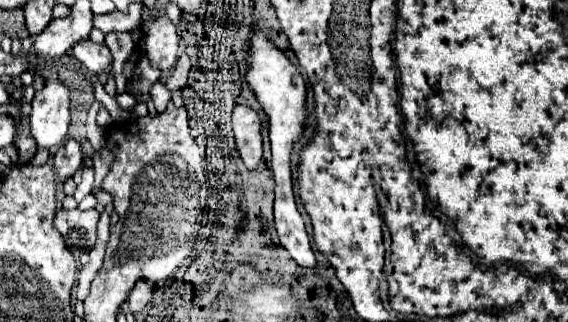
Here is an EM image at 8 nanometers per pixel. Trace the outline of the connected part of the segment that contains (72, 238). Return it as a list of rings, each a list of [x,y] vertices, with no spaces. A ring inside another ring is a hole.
[[[57,211],[55,215],[55,229],[63,235],[65,245],[71,253],[89,253],[95,245],[95,231],[97,231],[99,213],[91,211]]]

